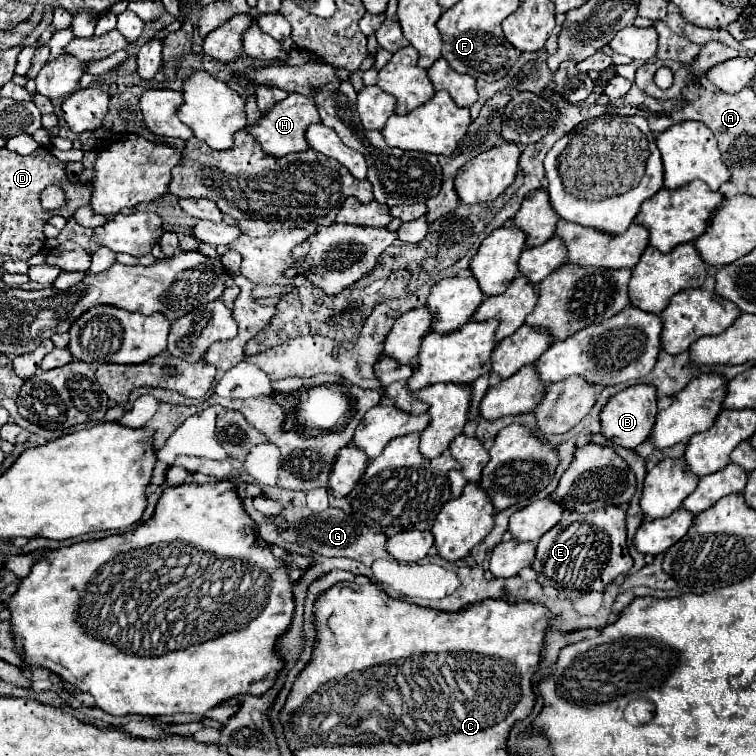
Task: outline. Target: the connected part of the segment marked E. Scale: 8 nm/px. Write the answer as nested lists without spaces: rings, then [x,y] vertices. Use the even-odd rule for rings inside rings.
[[[609,507],[609,509],[597,509],[593,513],[563,513],[563,519],[549,529],[537,545],[535,561],[531,565],[537,571],[537,581],[541,587],[553,587],[559,591],[565,591],[569,599],[577,599],[589,591],[603,591],[605,585],[615,581],[615,577],[627,573],[633,567],[633,559],[627,551],[625,543],[625,511],[619,507]]]

